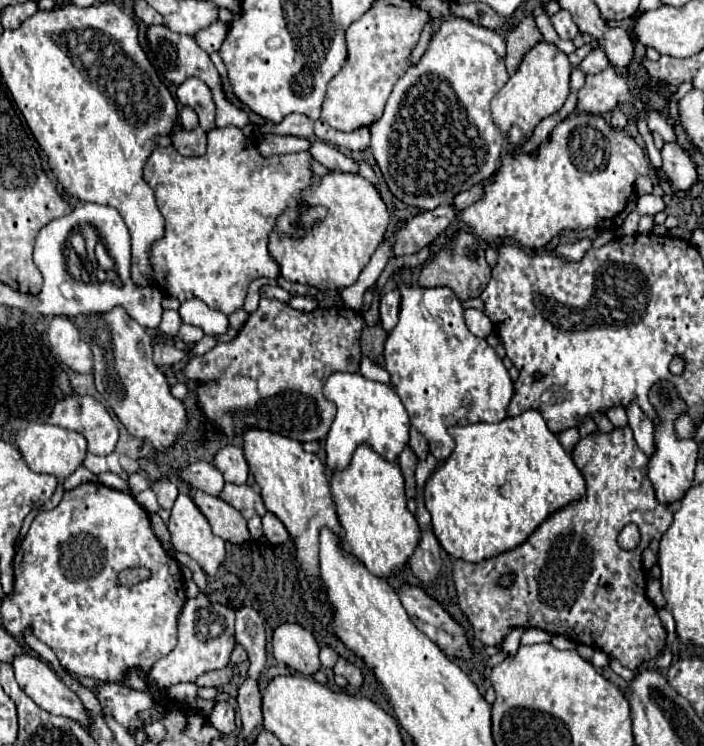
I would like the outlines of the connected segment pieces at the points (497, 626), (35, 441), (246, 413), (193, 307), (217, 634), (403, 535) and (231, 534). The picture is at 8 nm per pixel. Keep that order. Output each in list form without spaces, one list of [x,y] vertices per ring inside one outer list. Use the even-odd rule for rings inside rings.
[[[629,427],[615,429],[613,433],[595,431],[593,435],[583,437],[571,451],[571,457],[587,481],[587,495],[555,511],[523,545],[507,553],[481,563],[467,563],[457,559],[453,563],[453,581],[457,587],[459,607],[473,625],[475,637],[483,641],[483,645],[499,645],[517,627],[535,627],[551,635],[565,635],[571,641],[589,645],[593,649],[601,649],[609,659],[617,659],[623,667],[637,671],[665,649],[667,633],[657,617],[655,605],[645,595],[647,577],[641,565],[641,553],[653,539],[661,539],[669,529],[673,523],[673,509],[671,505],[661,505],[655,499],[653,485],[647,477],[649,459],[637,447]],[[627,523],[639,525],[639,549],[625,551],[617,543],[619,531]],[[503,575],[513,577],[509,587],[499,585],[499,577]]]
[[[29,425],[25,429],[19,429],[15,433],[15,443],[25,459],[25,463],[31,467],[31,471],[35,473],[49,473],[49,475],[55,475],[57,477],[57,488],[49,500],[45,503],[40,510],[46,511],[56,507],[61,501],[64,489],[63,483],[75,469],[79,469],[83,465],[83,459],[87,455],[87,441],[83,439],[83,435],[79,435],[77,431],[69,431],[69,429],[63,429],[63,427],[57,427],[57,425]]]
[[[261,297],[259,307],[249,315],[237,337],[229,343],[217,343],[205,355],[193,357],[185,367],[185,377],[201,381],[201,387],[197,389],[197,399],[203,409],[205,421],[225,435],[241,435],[247,427],[261,427],[297,439],[301,443],[321,441],[327,437],[329,427],[335,419],[335,405],[323,395],[323,379],[327,379],[331,371],[359,369],[359,339],[363,327],[363,315],[347,307],[317,307],[315,311],[305,313],[289,307],[287,303]]]
[[[189,299],[181,303],[179,307],[183,323],[201,327],[207,335],[219,335],[229,329],[227,315],[222,312],[210,309],[201,299]]]
[[[201,593],[195,599],[187,599],[179,615],[179,643],[169,655],[161,657],[153,665],[153,669],[149,671],[149,679],[153,679],[159,689],[165,689],[175,683],[195,681],[199,675],[207,671],[227,667],[231,651],[235,647],[233,623],[235,623],[235,611],[225,605],[211,603],[205,593]]]
[[[361,445],[353,453],[349,467],[333,473],[331,493],[339,523],[345,531],[345,541],[353,555],[381,579],[389,579],[403,571],[421,539],[421,529],[415,515],[407,509],[403,475],[399,467],[373,453],[367,445]]]
[[[189,489],[189,493],[191,493],[195,505],[207,517],[207,521],[209,521],[215,535],[219,535],[221,539],[225,539],[229,543],[235,543],[235,545],[251,541],[247,521],[229,503],[225,503],[219,497],[201,493],[199,489]]]

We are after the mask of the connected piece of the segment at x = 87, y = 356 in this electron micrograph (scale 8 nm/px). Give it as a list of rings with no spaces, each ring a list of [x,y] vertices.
[[[53,317],[47,329],[53,353],[73,371],[91,373],[93,355],[89,345],[81,339],[77,327],[67,317]]]

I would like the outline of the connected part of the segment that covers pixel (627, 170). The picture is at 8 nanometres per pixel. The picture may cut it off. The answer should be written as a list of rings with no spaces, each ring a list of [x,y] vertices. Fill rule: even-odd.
[[[571,113],[551,131],[551,139],[539,147],[537,155],[521,153],[517,157],[511,157],[511,145],[523,141],[525,135],[517,125],[513,125],[507,135],[505,151],[501,155],[501,169],[495,173],[495,183],[487,185],[483,199],[461,211],[461,219],[479,239],[487,243],[511,239],[521,247],[533,251],[545,247],[553,237],[559,237],[563,231],[585,231],[587,227],[617,231],[625,217],[635,211],[637,193],[633,189],[633,183],[639,175],[649,173],[649,161],[645,157],[645,151],[637,145],[633,137],[607,125],[601,115]]]

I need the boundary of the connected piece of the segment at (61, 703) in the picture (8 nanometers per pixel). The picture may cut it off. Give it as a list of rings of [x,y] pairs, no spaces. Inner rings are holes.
[[[23,653],[23,655],[15,655],[15,659],[11,661],[11,667],[13,667],[13,673],[15,673],[15,679],[17,683],[21,685],[21,689],[39,705],[43,707],[45,711],[53,713],[53,715],[63,715],[63,717],[71,717],[75,721],[79,721],[81,725],[87,725],[89,723],[89,717],[87,717],[87,711],[81,703],[81,699],[51,671],[51,667],[35,657],[35,655],[29,655],[29,653]]]

